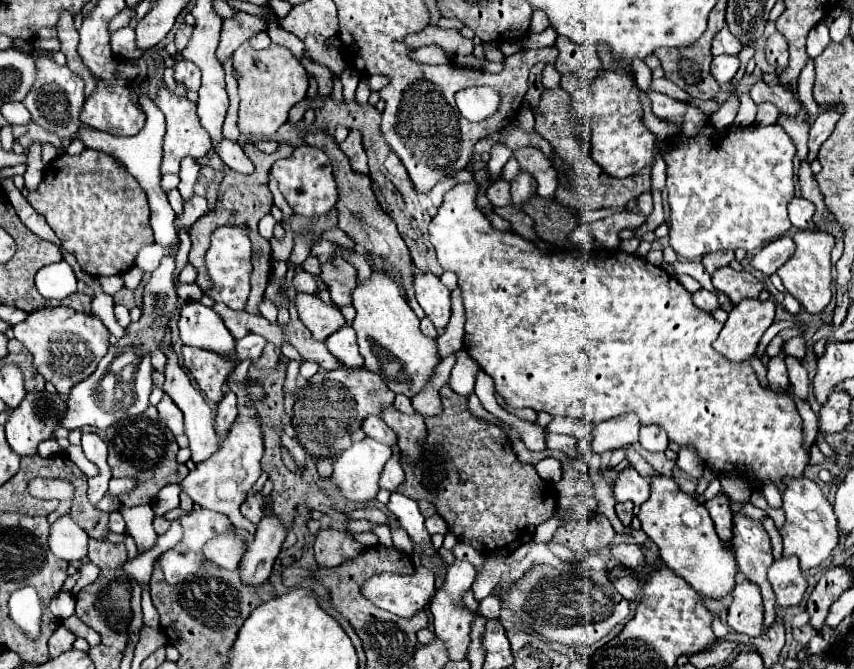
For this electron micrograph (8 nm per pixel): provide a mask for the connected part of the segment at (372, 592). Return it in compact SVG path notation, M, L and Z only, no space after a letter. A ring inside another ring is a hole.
M423 565L411 575L379 573L363 583L361 593L379 609L409 619L419 611L427 611L435 597L435 577Z

